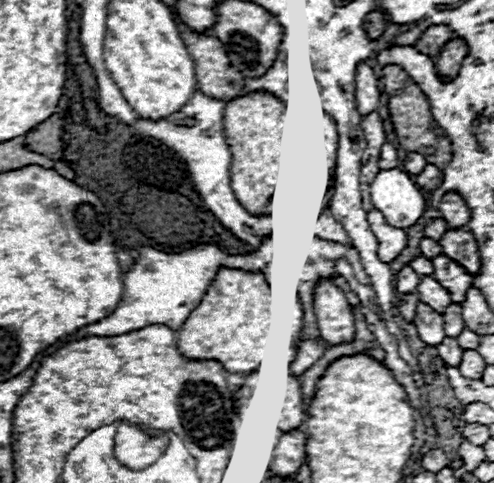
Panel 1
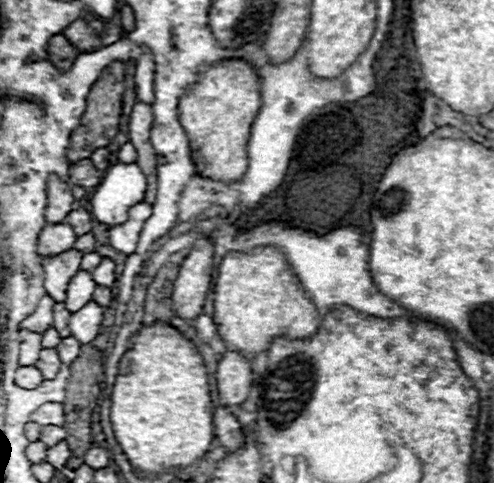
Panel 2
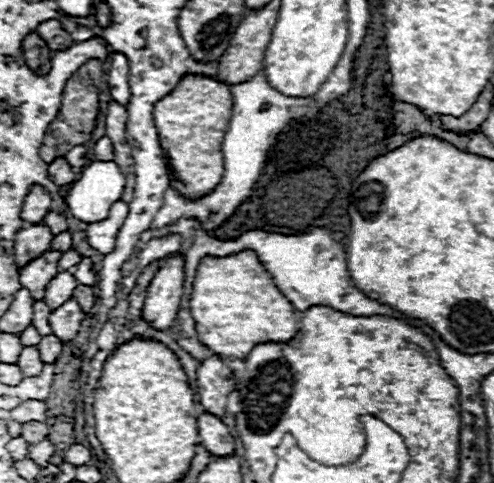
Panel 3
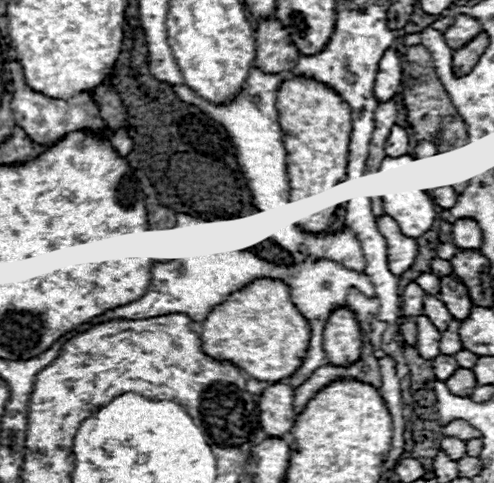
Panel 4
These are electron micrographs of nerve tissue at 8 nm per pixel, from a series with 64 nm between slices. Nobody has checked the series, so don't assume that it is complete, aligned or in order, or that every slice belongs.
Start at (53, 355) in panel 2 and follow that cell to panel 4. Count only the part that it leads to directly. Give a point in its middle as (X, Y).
(463, 383)

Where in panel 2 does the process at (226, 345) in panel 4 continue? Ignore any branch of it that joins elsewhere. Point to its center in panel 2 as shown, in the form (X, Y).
(257, 299)

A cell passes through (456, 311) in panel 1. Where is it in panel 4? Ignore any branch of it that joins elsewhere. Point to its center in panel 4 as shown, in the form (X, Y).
(450, 339)

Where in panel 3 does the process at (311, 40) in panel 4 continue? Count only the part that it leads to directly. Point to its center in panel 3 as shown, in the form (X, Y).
(206, 23)

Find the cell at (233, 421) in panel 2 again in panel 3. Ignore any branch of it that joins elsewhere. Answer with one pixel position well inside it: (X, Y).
(213, 435)

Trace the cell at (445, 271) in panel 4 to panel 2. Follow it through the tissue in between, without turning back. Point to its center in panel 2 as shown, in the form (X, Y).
(85, 243)

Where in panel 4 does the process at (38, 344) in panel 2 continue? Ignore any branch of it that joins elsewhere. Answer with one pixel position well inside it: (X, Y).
(487, 371)

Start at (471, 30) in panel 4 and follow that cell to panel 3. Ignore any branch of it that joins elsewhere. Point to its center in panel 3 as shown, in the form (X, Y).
(57, 39)

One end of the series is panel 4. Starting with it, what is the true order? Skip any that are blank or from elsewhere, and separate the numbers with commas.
4, 1, 3, 2

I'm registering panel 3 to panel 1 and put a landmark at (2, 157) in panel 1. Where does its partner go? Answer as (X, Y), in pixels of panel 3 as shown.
(448, 137)

